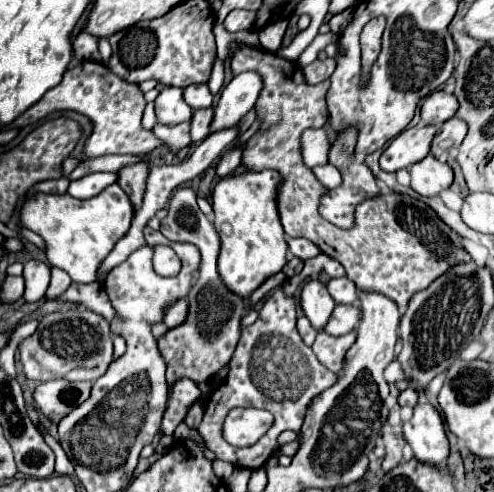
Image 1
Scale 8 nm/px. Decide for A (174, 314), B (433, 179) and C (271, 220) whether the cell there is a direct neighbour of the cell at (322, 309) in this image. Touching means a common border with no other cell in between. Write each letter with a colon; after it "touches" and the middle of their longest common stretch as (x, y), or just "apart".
A: apart
B: apart
C: apart

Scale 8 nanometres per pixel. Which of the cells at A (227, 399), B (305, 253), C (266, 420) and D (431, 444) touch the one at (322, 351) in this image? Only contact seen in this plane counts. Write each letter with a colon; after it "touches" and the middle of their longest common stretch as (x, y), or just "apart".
A: touches (322, 363)
B: apart
C: apart
D: apart

